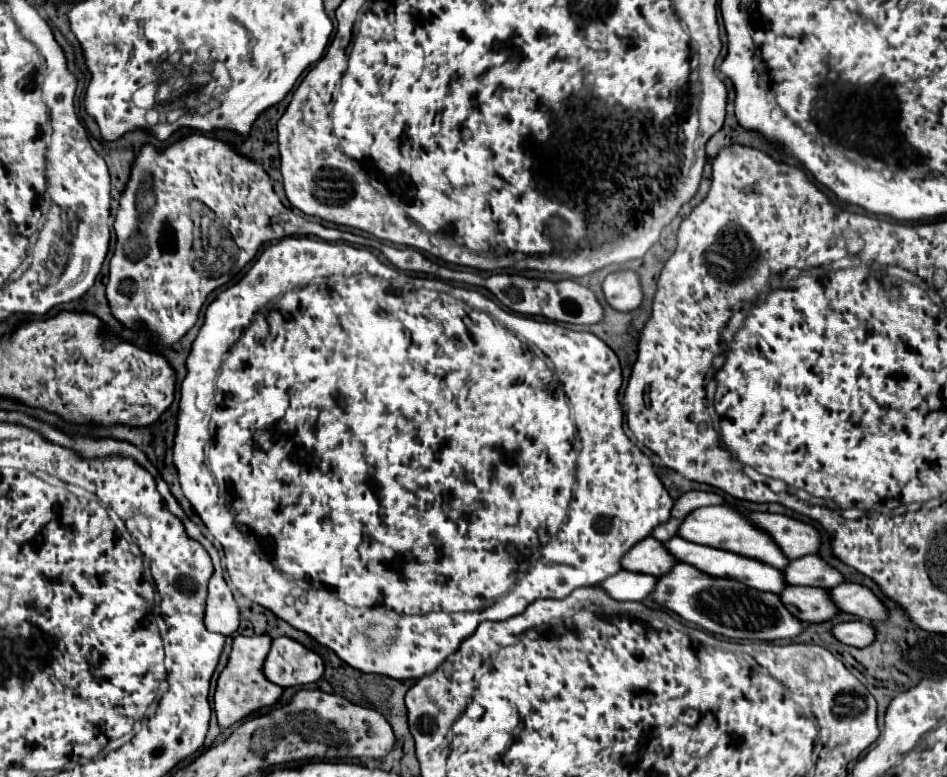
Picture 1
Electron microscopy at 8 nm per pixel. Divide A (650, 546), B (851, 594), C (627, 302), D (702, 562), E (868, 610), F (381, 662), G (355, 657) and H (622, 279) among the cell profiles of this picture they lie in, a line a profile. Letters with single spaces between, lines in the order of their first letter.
A
B E
C H
D
F G

